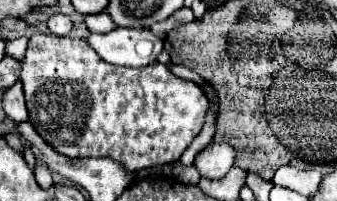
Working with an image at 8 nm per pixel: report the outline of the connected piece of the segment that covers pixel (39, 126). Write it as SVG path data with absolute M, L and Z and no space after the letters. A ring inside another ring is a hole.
M34 34L28 42L26 56L22 60L20 80L24 84L26 106L30 124L36 132L60 154L82 158L82 156L108 156L122 162L130 170L144 170L178 162L182 152L190 146L204 124L208 110L208 98L202 88L186 78L172 74L164 64L150 64L150 68L118 68L106 64L84 38Z

